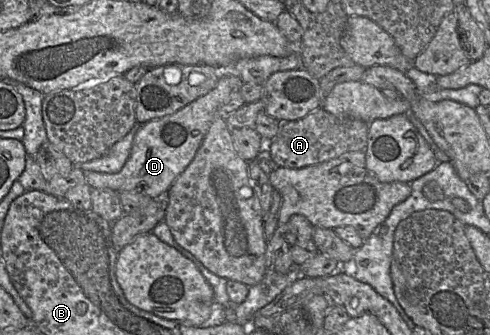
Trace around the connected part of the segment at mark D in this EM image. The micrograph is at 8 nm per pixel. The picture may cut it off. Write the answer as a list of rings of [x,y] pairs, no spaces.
[[[221,72],[216,86],[207,94],[198,97],[185,107],[179,109],[171,115],[165,115],[160,118],[150,120],[142,125],[136,132],[130,155],[123,166],[117,173],[101,173],[95,171],[84,172],[86,183],[91,188],[109,188],[116,192],[121,191],[138,191],[152,199],[159,197],[162,193],[166,193],[175,179],[194,158],[203,138],[209,130],[213,119],[221,114],[224,118],[226,115],[221,113],[221,107],[228,101],[229,95],[234,90],[240,90],[242,80],[229,72]]]

